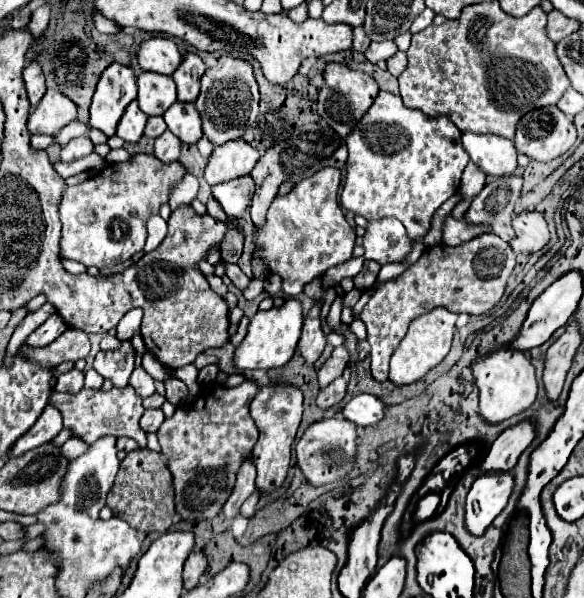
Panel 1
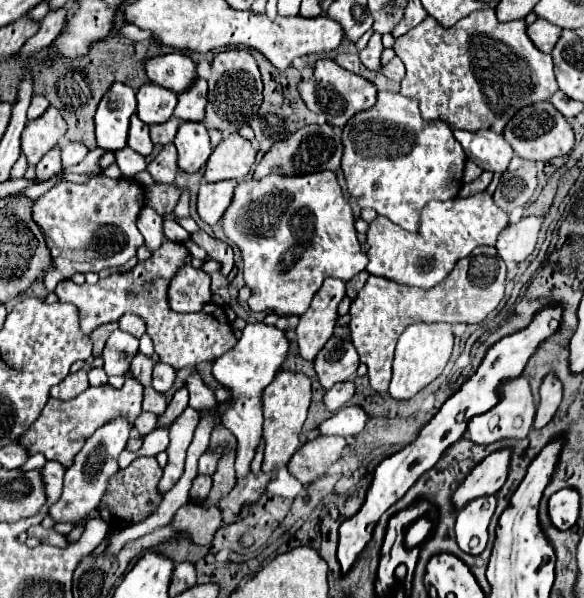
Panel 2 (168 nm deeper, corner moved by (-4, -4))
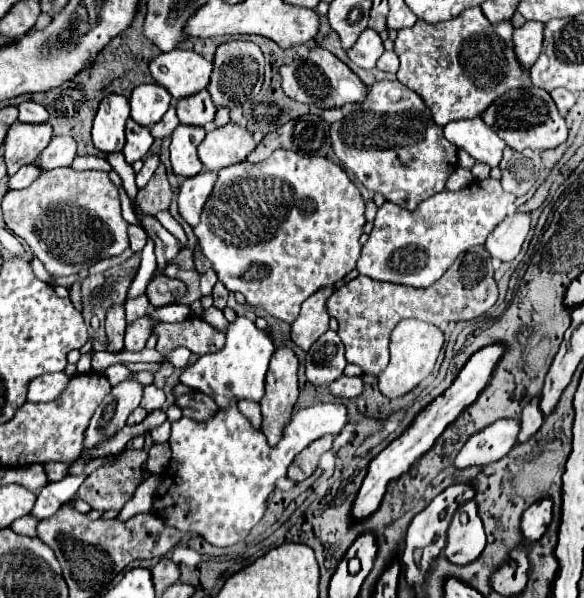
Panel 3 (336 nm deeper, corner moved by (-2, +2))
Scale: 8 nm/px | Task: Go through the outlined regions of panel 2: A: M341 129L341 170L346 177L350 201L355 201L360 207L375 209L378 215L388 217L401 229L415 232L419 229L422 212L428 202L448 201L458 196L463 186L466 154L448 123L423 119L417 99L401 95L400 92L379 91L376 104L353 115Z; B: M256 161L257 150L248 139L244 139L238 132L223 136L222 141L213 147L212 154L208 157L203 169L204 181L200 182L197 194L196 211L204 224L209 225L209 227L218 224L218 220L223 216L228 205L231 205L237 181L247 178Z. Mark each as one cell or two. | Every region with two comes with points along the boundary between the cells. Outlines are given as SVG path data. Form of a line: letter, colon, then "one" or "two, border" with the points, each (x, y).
A: one
B: two, border (204, 181), (213, 182), (228, 178), (236, 181)

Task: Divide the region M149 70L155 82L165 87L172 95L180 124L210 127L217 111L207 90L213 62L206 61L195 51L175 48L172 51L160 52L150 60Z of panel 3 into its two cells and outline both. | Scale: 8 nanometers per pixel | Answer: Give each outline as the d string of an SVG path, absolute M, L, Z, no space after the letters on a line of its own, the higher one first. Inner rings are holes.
M175 48L150 60L149 70L156 83L165 87L174 101L207 89L213 62L195 51Z
M207 89L174 101L180 124L210 127L217 107Z

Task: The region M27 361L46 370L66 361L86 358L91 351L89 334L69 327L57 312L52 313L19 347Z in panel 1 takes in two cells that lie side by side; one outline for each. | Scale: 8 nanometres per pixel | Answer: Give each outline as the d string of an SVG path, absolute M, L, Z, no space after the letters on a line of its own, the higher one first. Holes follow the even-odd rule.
M54 312L38 329L31 333L25 340L25 344L31 345L32 348L45 347L45 345L50 345L52 341L60 337L68 327L69 325L64 322L60 314Z
M68 327L60 337L45 347L32 348L31 345L22 344L19 353L27 361L32 362L46 370L60 365L66 361L75 362L86 358L91 351L89 334L81 329Z

